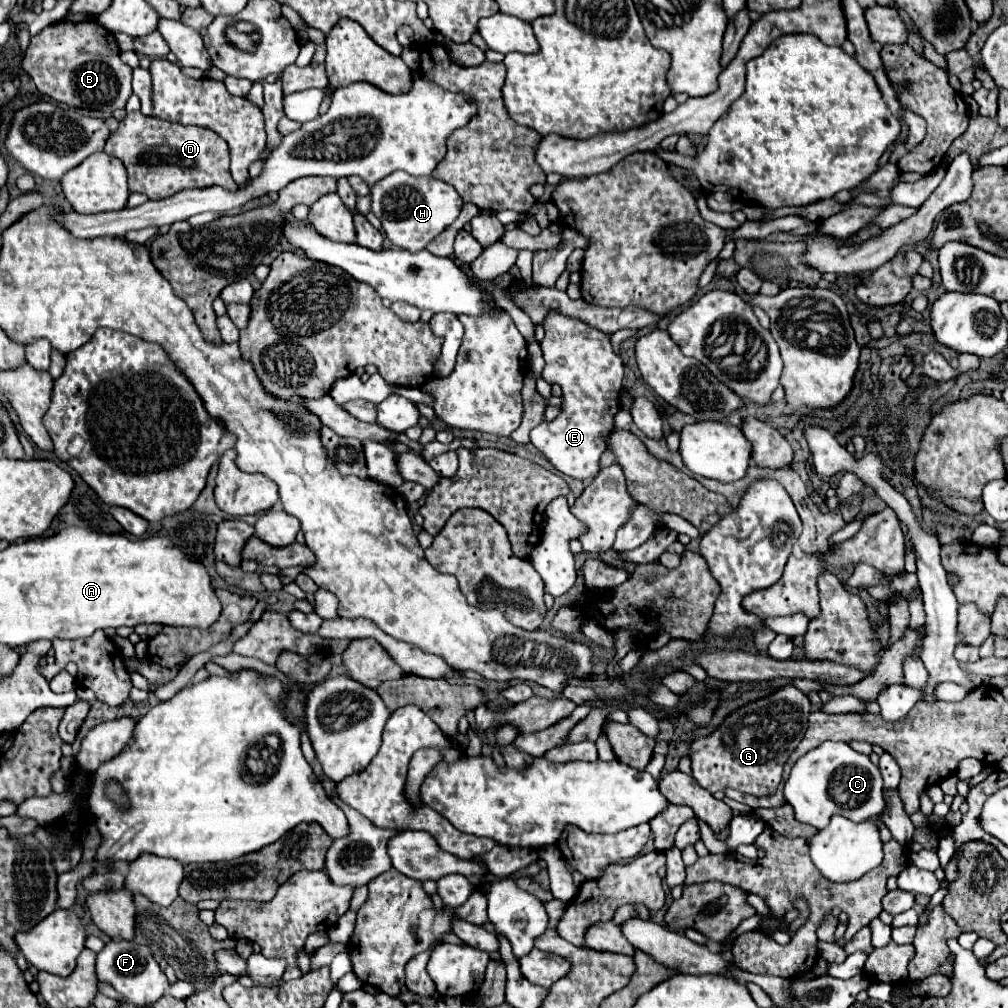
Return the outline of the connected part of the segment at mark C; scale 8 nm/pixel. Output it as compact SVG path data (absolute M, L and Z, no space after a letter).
M825 742L797 760L785 782L783 798L793 808L795 820L811 824L817 830L823 830L835 814L841 814L853 822L865 822L879 816L879 812L885 808L879 768L871 764L867 756L841 742Z

